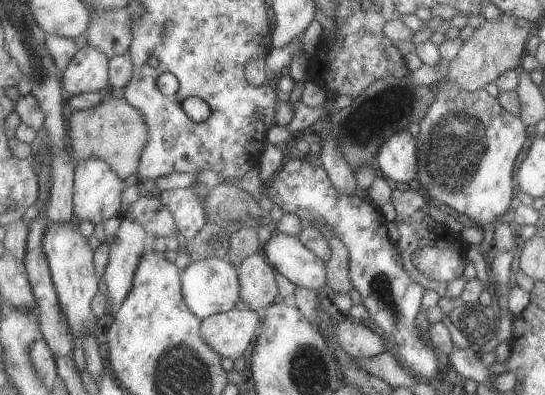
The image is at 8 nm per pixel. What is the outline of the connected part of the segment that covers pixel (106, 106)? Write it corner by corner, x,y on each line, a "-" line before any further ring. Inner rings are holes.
119,92
102,101
100,105
86,110
73,110
70,118
69,135
72,140
72,150
78,162
86,161
88,157
100,157
110,163
110,167
122,177
138,174
142,155
146,145
150,143
150,127
136,107

